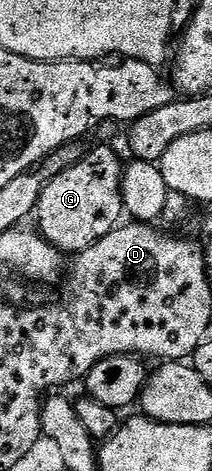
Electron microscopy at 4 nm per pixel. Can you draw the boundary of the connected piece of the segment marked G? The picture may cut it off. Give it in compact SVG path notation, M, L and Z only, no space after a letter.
M97 146L90 149L84 158L81 158L71 168L59 172L51 181L45 183L43 192L39 196L39 204L35 211L35 226L43 237L56 250L66 256L72 256L99 244L103 236L122 225L125 205L121 195L121 180L123 177L123 161L109 146Z

